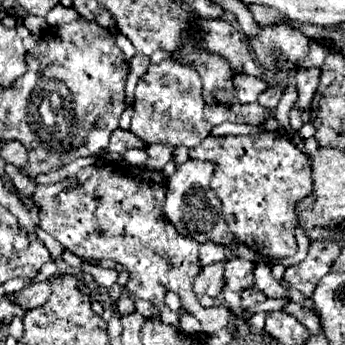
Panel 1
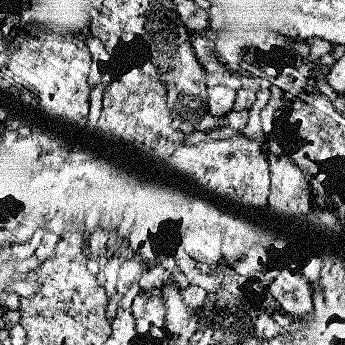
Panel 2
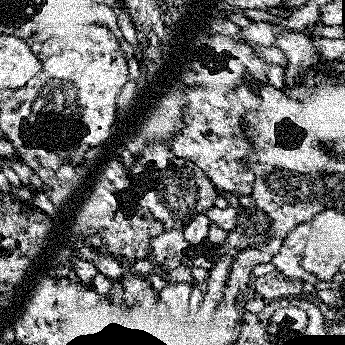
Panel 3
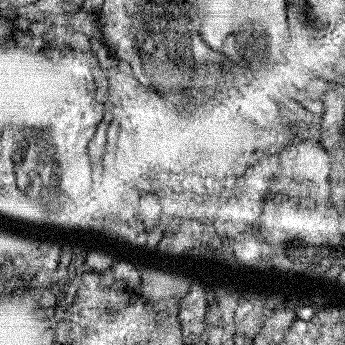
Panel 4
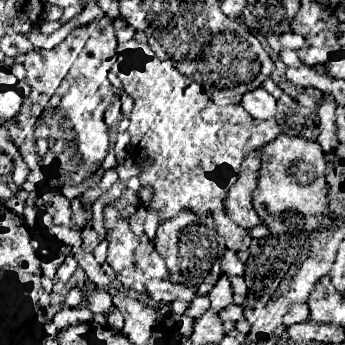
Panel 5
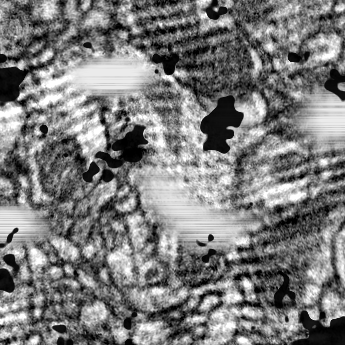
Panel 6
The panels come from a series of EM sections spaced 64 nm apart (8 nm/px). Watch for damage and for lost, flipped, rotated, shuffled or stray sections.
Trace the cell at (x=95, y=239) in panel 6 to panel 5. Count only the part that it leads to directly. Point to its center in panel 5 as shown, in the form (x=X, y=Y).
(x=91, y=239)

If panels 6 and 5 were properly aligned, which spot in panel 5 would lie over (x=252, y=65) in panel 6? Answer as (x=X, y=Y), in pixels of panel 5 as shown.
(x=264, y=68)

